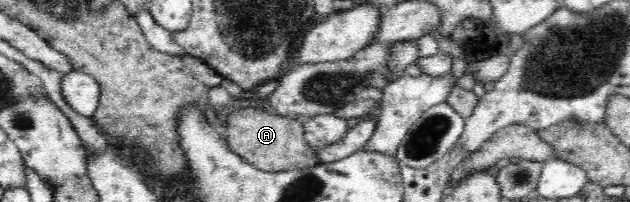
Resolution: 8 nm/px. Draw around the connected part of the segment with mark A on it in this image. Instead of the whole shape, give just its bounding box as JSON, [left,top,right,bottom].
[226,102,318,171]

